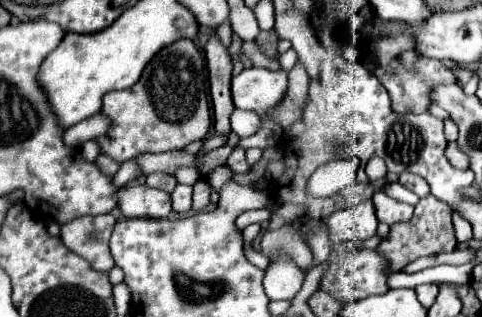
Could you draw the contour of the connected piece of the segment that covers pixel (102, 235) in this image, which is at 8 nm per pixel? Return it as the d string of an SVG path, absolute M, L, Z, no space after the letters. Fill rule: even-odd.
M95 215L95 217L77 217L65 225L61 225L61 241L67 249L75 251L95 271L111 271L113 257L109 253L109 237L115 225L113 215Z

